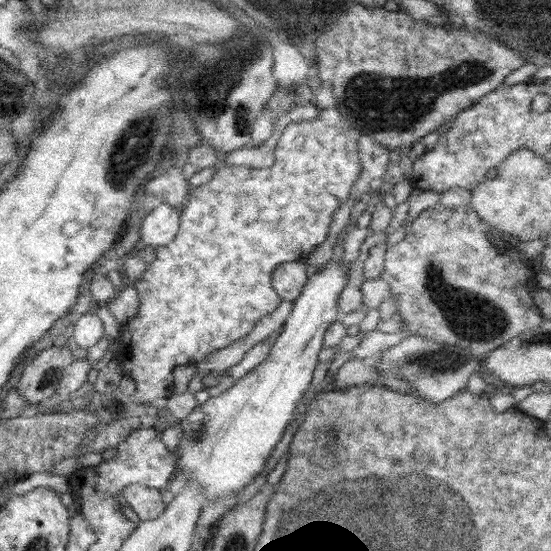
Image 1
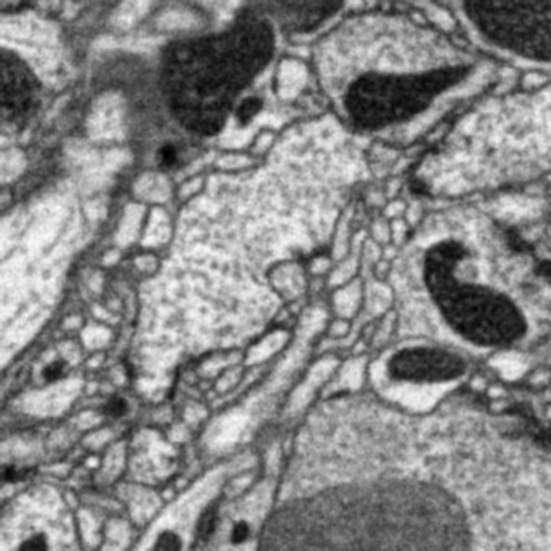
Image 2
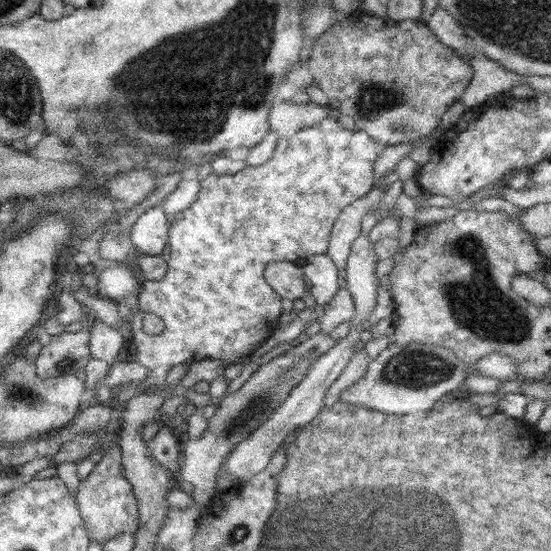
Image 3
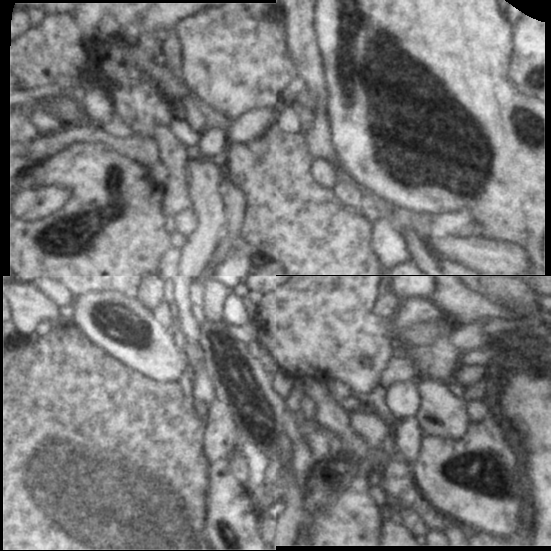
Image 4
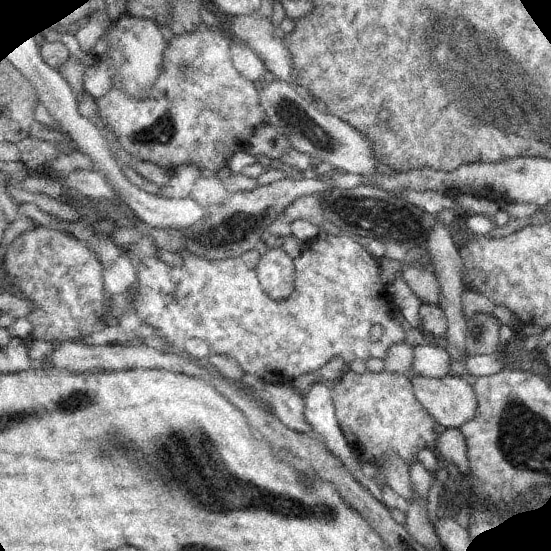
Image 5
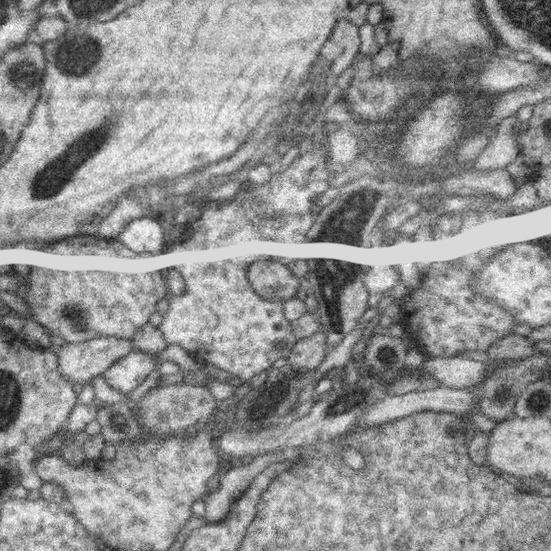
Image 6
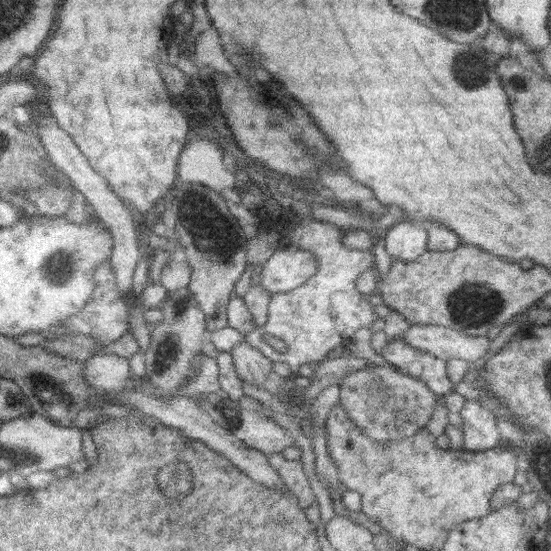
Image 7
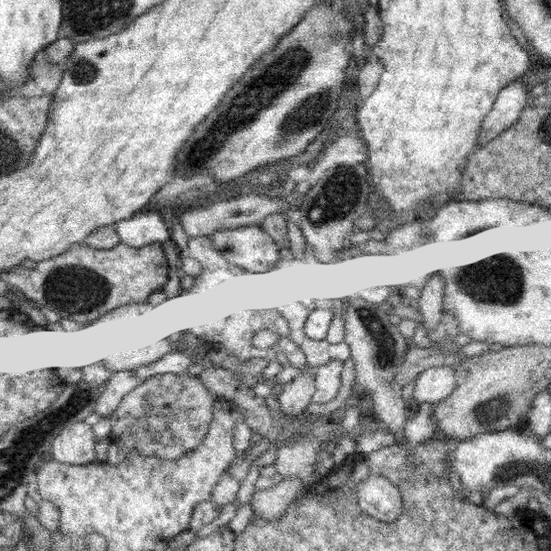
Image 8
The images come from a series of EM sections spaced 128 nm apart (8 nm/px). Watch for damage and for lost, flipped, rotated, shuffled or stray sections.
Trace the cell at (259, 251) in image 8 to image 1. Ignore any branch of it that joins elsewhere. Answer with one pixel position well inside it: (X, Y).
(289, 280)

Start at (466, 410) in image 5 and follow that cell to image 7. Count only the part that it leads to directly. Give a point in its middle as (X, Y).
(444, 344)

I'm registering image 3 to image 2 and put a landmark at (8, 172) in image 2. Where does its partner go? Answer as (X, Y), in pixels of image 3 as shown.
(8, 172)

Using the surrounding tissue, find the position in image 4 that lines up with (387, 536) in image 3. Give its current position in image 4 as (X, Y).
(81, 480)

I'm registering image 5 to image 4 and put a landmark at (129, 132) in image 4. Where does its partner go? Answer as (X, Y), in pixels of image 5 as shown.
(98, 159)

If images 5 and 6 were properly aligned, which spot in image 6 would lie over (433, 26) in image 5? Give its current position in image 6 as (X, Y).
(396, 548)

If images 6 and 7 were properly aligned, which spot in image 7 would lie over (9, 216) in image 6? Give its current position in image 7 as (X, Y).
(540, 221)

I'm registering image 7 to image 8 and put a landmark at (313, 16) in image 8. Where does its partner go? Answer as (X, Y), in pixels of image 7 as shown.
(234, 34)

